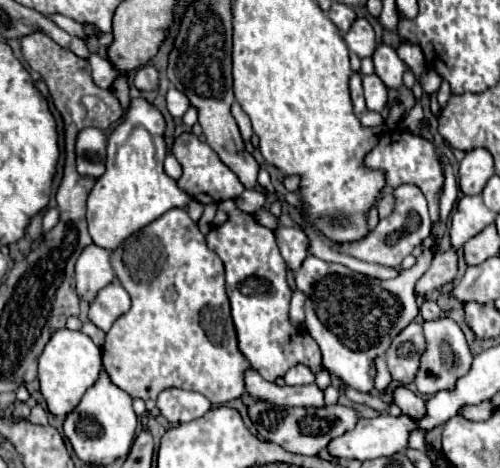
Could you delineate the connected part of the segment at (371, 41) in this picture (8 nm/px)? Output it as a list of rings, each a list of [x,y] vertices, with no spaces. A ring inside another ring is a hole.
[[[361,17],[353,21],[351,29],[345,33],[345,41],[347,41],[349,51],[357,53],[361,59],[371,57],[375,47],[377,47],[371,23],[367,19],[361,19]]]

